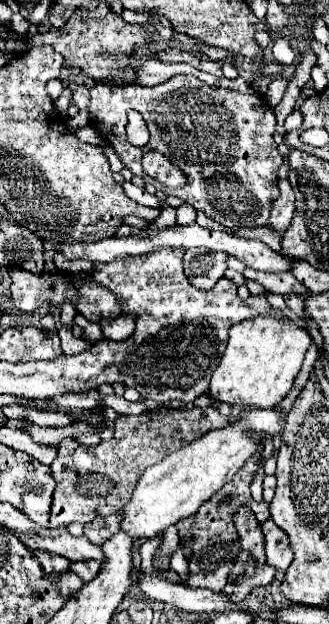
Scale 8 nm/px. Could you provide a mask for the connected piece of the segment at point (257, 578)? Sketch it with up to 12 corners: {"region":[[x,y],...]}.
{"region":[[240,551],[222,593],[240,603],[274,581],[272,567],[252,567]]}

